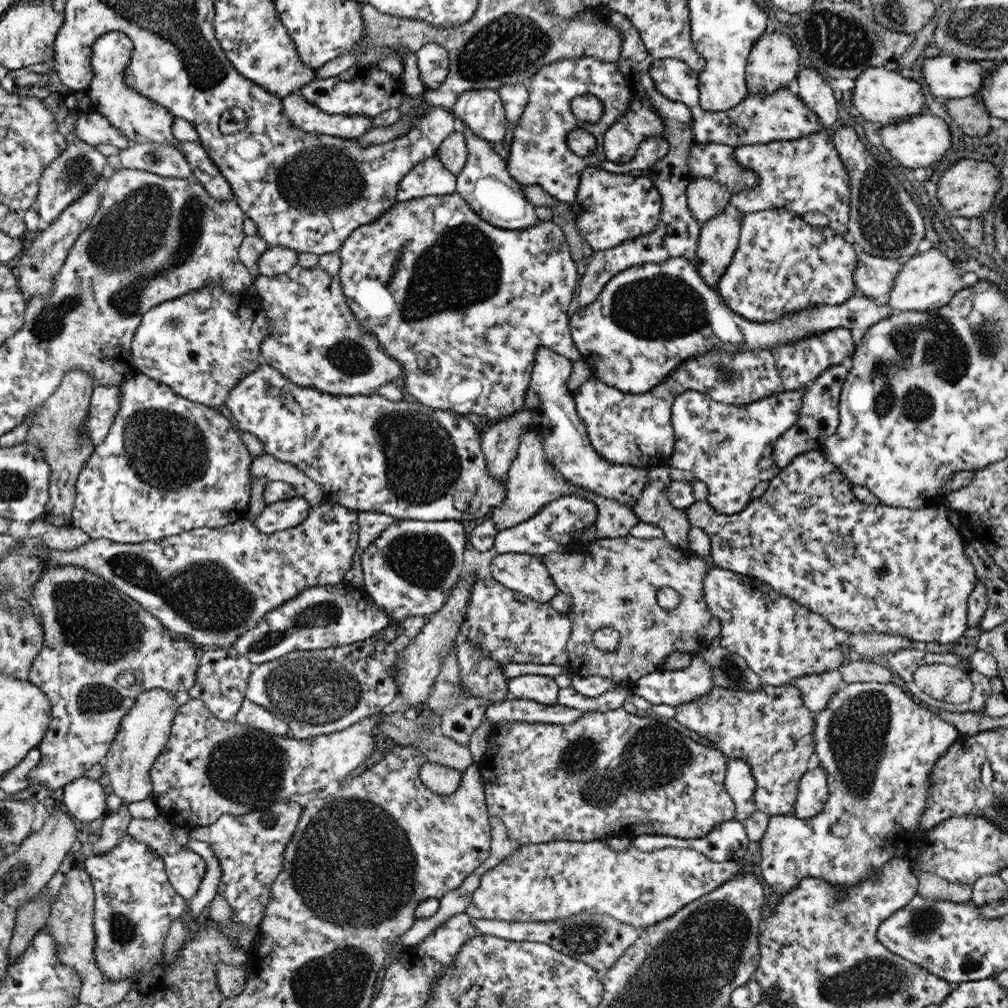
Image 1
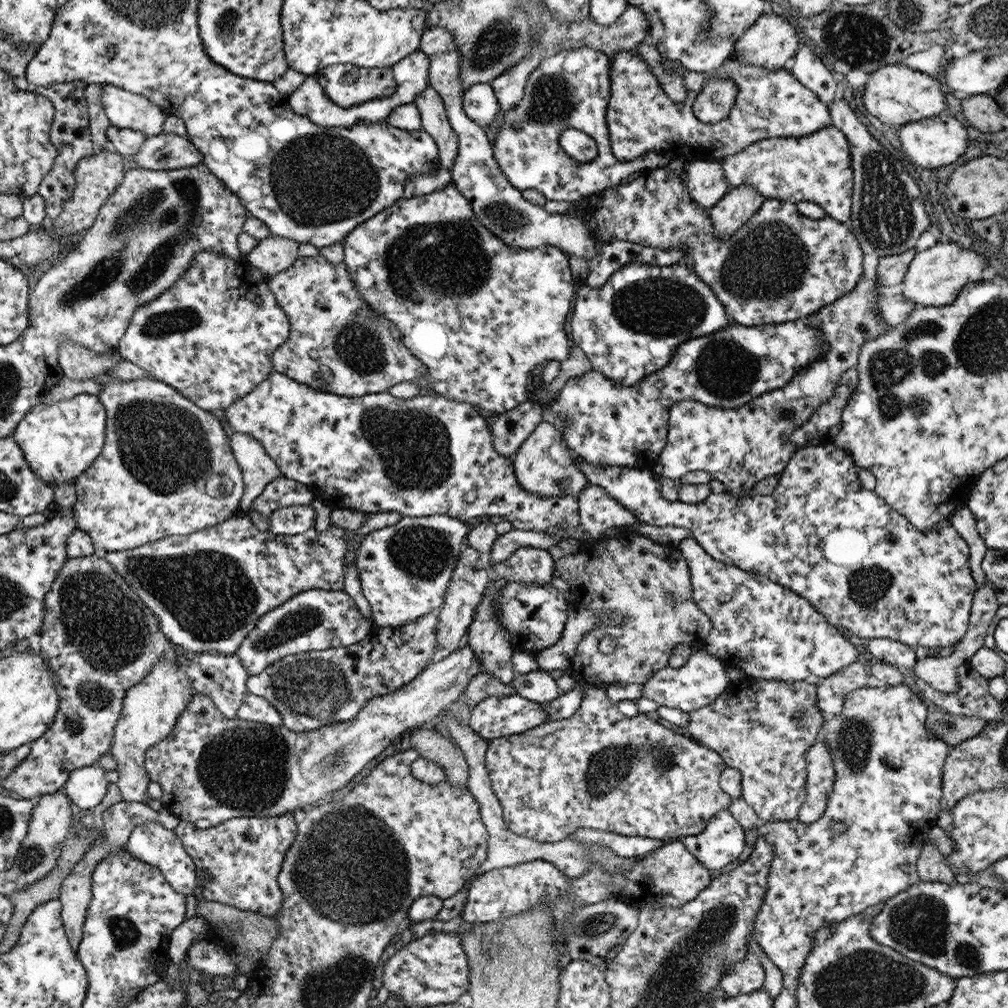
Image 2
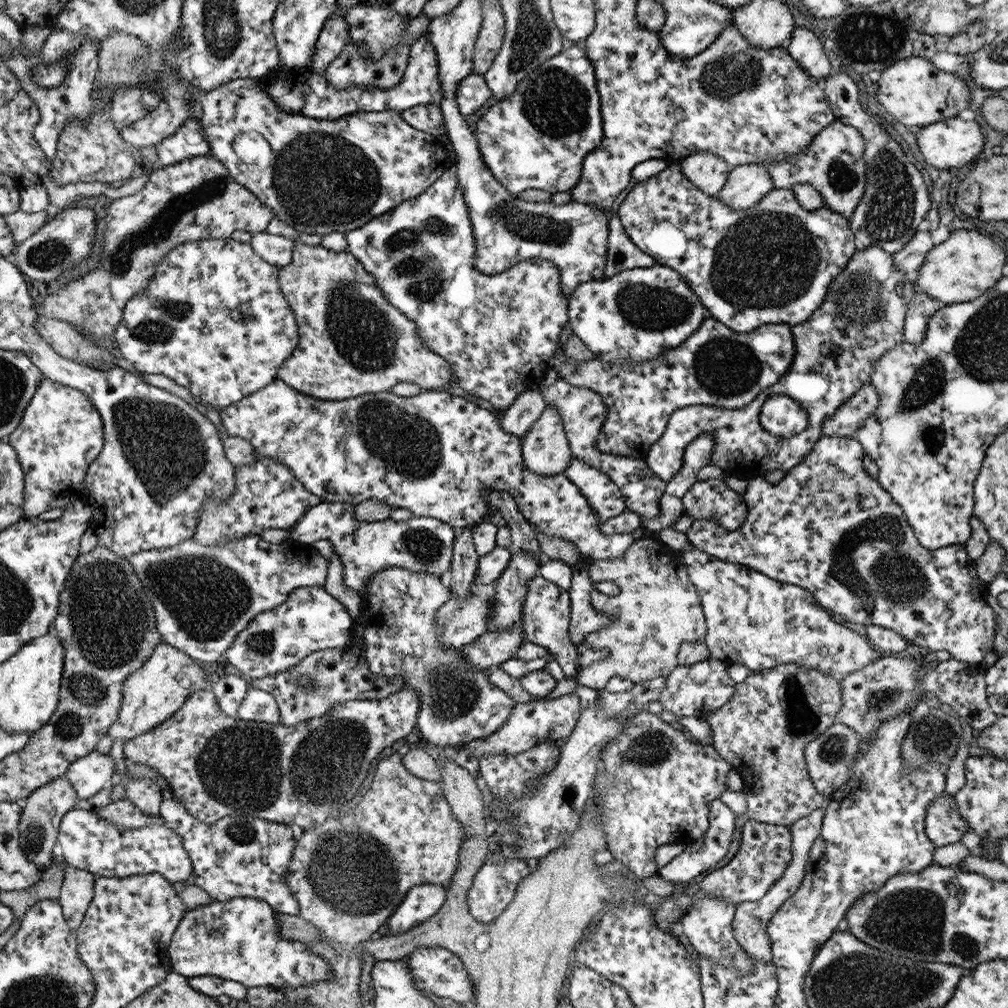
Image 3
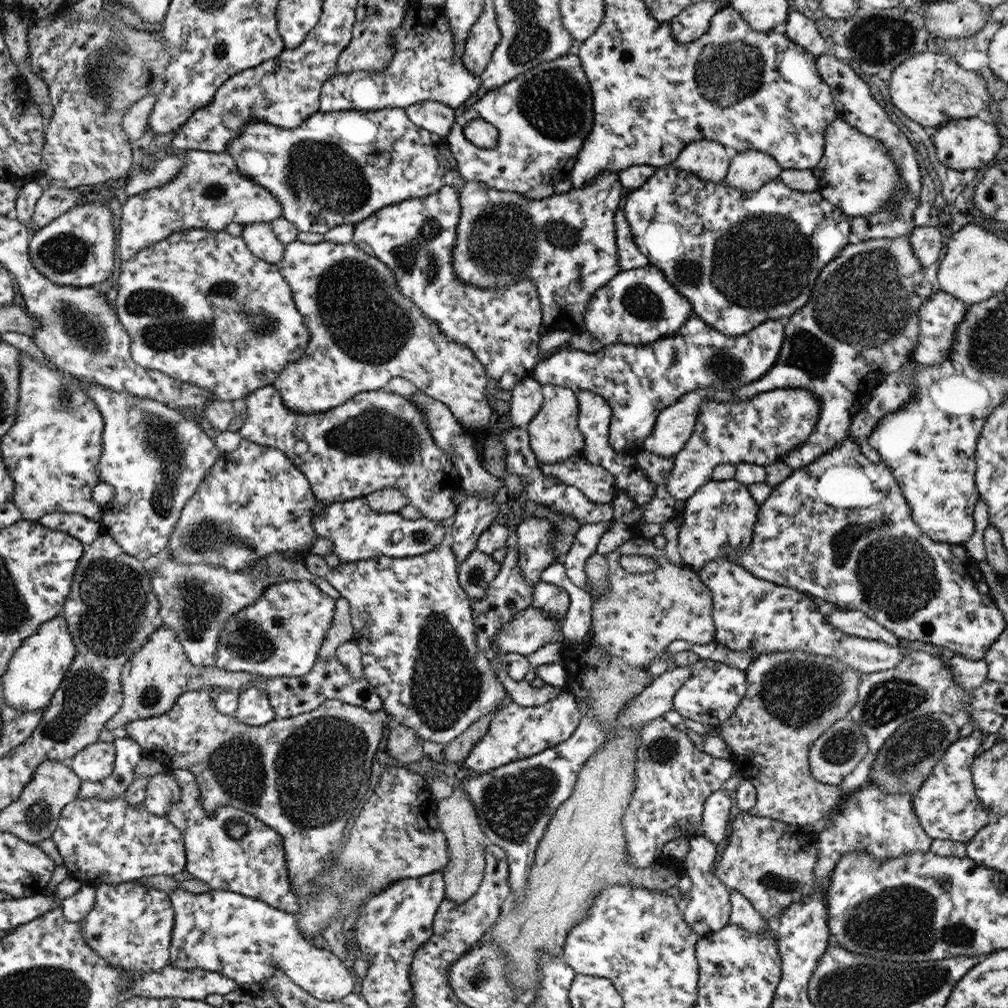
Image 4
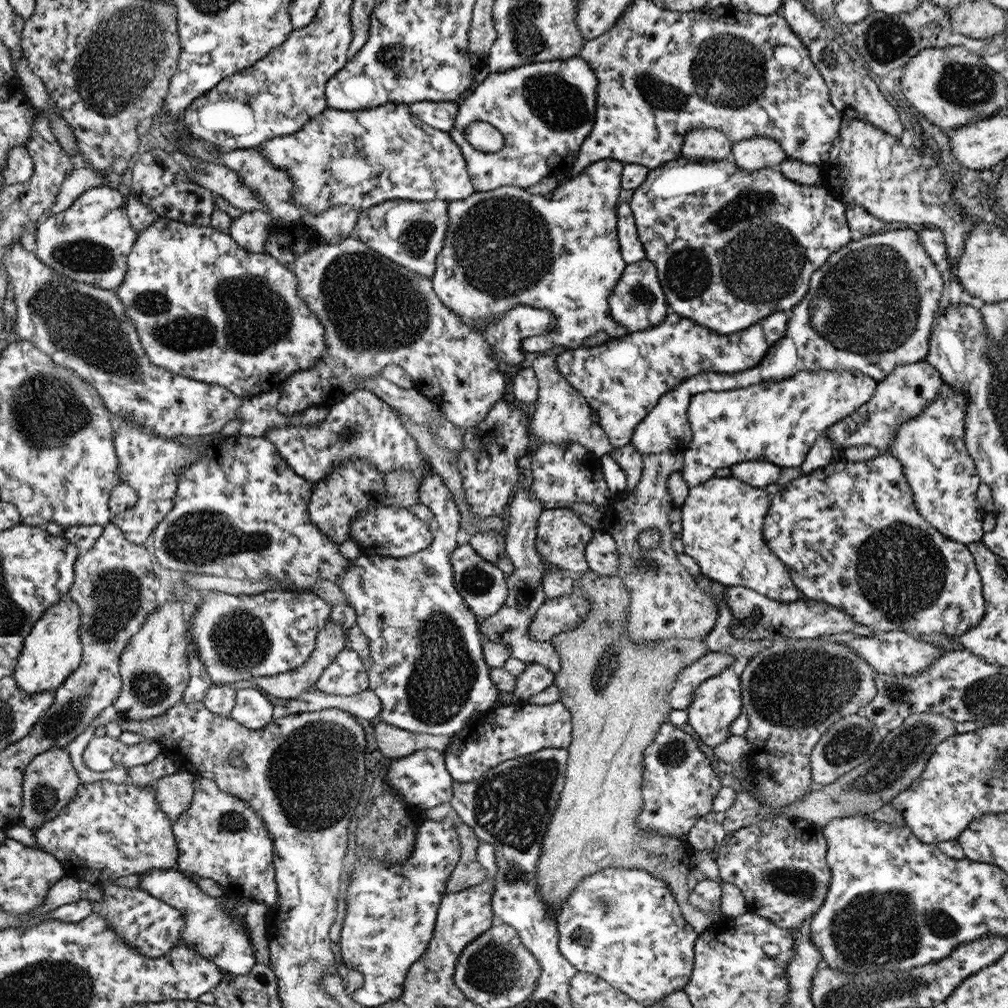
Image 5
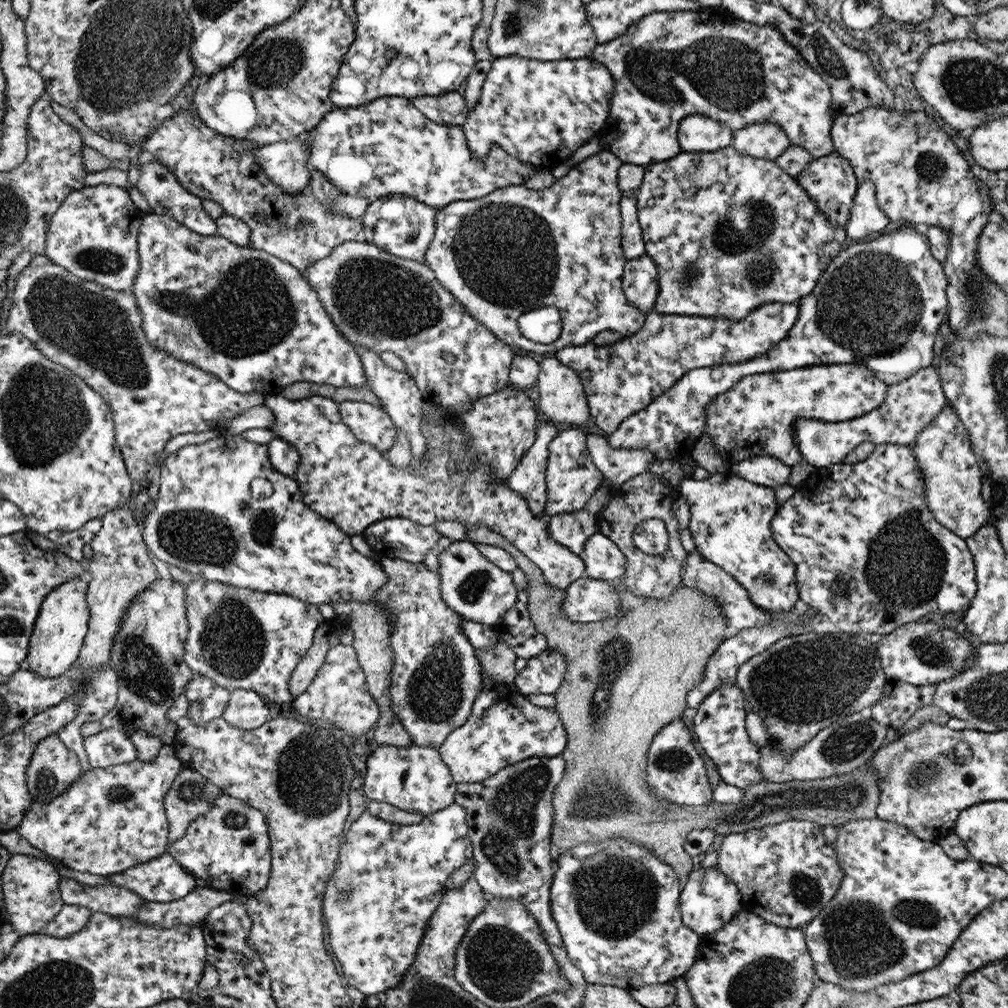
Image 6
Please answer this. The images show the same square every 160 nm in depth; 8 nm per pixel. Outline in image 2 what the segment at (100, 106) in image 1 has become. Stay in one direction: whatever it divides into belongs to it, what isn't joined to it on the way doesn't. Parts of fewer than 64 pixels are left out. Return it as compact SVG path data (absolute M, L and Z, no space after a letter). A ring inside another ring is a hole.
M113 86L103 88L103 105L106 116L112 125L145 132L149 137L162 132L166 120L163 107L144 98Z

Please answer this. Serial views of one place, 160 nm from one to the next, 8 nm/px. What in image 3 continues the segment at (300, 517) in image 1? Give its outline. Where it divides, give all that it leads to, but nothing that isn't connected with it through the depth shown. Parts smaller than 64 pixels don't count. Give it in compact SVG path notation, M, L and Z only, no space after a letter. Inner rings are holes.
M322 501L313 506L290 530L290 538L301 543L313 543L319 540L329 540L333 544L333 553L336 553L342 561L343 583L350 589L364 596L366 578L380 574L384 569L396 567L413 570L417 573L432 573L442 578L442 574L451 566L454 557L454 542L457 530L451 523L443 519L432 517L412 517L408 520L394 520L388 517L386 520L374 522L362 522L355 517L355 505L348 503L331 503Z

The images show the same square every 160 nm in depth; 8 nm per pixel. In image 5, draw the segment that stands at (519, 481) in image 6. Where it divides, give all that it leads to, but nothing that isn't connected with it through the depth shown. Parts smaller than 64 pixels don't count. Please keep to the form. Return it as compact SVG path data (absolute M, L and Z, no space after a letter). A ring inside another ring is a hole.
M519 484L503 514L507 532L505 534L505 556L512 560L512 566L515 567L514 572L507 576L510 593L503 608L498 613L478 621L478 627L480 632L491 641L507 646L511 657L518 658L526 664L538 663L547 666L557 675L561 669L561 663L555 646L551 645L551 641L535 641L529 633L536 611L547 600L546 592L543 590L543 578L547 574L547 567L539 557L537 547L538 520L545 509L540 500L534 498L532 492L523 489L523 486Z

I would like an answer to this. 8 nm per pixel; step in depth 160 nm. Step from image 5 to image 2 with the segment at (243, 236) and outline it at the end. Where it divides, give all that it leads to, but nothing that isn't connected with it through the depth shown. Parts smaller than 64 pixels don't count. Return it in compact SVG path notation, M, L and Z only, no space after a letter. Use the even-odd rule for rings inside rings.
M270 234L258 241L246 260L271 278L295 264L299 258L298 246L295 240Z

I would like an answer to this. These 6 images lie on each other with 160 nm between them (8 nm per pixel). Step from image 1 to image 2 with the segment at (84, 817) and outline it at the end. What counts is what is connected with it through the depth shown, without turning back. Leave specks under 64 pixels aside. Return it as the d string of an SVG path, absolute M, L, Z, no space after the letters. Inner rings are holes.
M94 764L74 770L62 790L78 810L86 810L102 802L108 785L106 771Z

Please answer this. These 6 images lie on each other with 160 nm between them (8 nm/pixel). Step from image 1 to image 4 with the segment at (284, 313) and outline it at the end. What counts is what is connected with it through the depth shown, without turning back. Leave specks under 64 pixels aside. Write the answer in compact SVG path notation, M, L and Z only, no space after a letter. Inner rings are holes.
M298 240L286 246L278 265L294 291L295 305L311 330L306 352L284 368L272 384L291 410L298 414L318 414L342 406L355 394L385 390L392 377L404 377L419 392L446 404L453 419L464 428L488 426L492 408L484 396L489 376L483 363L476 358L475 351L449 339L414 301L400 292L391 267L352 242L307 244Z

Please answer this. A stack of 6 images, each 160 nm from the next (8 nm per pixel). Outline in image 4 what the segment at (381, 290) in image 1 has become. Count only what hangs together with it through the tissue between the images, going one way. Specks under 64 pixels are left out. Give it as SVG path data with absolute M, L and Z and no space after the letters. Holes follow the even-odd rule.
M444 186L436 194L380 209L373 217L354 225L351 242L391 267L400 292L414 301L449 339L475 351L476 358L483 363L487 375L496 380L500 388L511 390L518 380L532 376L532 366L538 365L542 359L538 342L544 318L543 310L540 310L538 286L531 280L524 280L512 286L482 289L458 279L453 252L458 240L458 226L462 220L459 192L458 186Z

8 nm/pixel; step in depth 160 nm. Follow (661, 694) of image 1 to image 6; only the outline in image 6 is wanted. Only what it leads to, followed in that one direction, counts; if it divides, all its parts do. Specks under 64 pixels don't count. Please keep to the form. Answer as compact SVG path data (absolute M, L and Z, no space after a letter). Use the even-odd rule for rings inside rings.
M721 684L718 690L713 690L700 706L697 706L696 715L690 726L704 754L716 764L720 778L726 784L744 790L766 778L759 769L761 759L759 748L750 741L750 736L744 727L747 713L744 709L746 702L742 691L735 684Z

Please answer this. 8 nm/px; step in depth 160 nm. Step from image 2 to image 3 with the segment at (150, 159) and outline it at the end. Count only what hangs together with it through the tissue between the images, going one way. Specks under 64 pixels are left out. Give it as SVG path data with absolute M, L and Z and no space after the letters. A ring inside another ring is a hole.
M188 119L171 137L156 145L162 166L175 165L192 157L208 155L211 145L198 119Z

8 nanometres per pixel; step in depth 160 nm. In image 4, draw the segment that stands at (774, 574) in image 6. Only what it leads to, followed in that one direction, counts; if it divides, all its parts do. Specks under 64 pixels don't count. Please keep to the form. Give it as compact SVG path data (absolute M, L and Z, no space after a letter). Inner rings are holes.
M710 480L693 496L685 500L683 523L679 527L678 551L682 563L696 570L712 561L728 559L730 551L748 551L759 505L750 495L746 485L732 480Z

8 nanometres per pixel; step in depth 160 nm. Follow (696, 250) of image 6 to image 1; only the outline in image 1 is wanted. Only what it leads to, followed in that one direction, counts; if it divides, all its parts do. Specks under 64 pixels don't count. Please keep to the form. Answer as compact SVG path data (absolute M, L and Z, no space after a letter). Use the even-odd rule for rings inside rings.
M598 166L584 169L578 196L570 205L579 225L580 238L589 244L592 252L598 253L607 253L625 241L650 234L659 225L662 212L661 194L646 173L612 174L611 171L602 170ZM785 208L746 213L741 221L739 246L726 272L718 279L717 294L742 318L762 323L772 322L799 309L842 304L854 296L854 273L859 254L858 247L846 237L828 225L810 226L800 215Z

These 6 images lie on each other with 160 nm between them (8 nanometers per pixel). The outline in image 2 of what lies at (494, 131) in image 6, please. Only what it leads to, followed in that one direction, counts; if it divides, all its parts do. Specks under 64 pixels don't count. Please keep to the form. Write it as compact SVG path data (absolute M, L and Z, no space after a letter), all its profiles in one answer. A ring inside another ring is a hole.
M574 47L545 58L527 78L524 96L512 110L507 110L494 140L494 157L503 173L521 191L539 190L547 200L578 203L582 198L600 193L637 174L666 166L670 158L646 153L625 164L615 157L609 141L606 109L610 98L610 61L603 51L592 47ZM567 128L576 128L594 138L598 156L593 164L570 157L558 139Z

